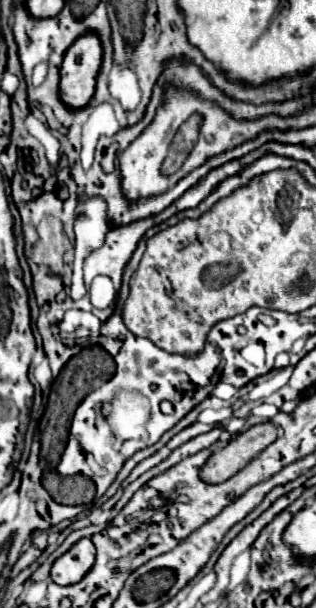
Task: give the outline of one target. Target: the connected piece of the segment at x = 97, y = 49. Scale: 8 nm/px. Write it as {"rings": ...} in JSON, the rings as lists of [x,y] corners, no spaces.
{"rings":[[[84,34],[66,50],[60,66],[60,98],[66,108],[82,110],[88,106],[100,64],[102,46],[96,34]]]}

